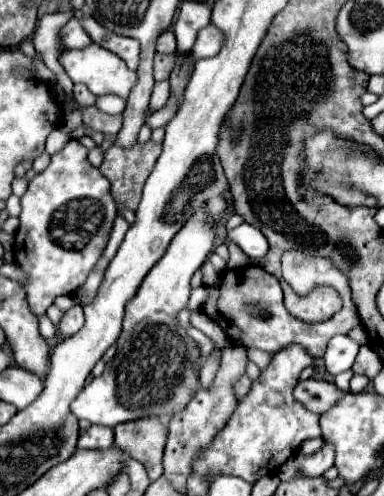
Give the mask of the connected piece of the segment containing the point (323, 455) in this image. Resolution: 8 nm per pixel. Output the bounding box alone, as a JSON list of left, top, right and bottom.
[278,442,334,480]

